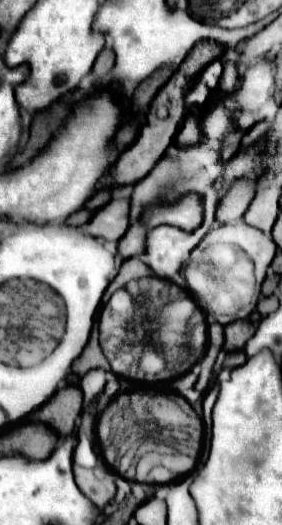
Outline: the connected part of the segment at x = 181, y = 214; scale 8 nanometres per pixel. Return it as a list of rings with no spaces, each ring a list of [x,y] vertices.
[[[188,192],[176,204],[158,208],[158,212],[154,214],[154,226],[168,224],[180,230],[196,230],[196,226],[200,226],[200,218],[204,218],[202,214],[204,202],[200,202],[200,194]]]

